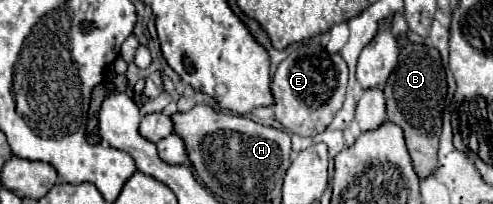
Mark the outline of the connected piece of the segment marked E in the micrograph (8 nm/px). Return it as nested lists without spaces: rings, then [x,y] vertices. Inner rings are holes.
[[[301,44],[299,48],[295,48],[277,68],[273,82],[271,82],[271,92],[273,92],[273,110],[275,110],[275,118],[293,134],[297,136],[315,136],[321,134],[331,120],[335,118],[335,114],[341,110],[343,98],[345,98],[345,88],[347,88],[347,64],[345,60],[341,60],[339,54],[329,54],[325,52],[321,46],[317,44]]]

